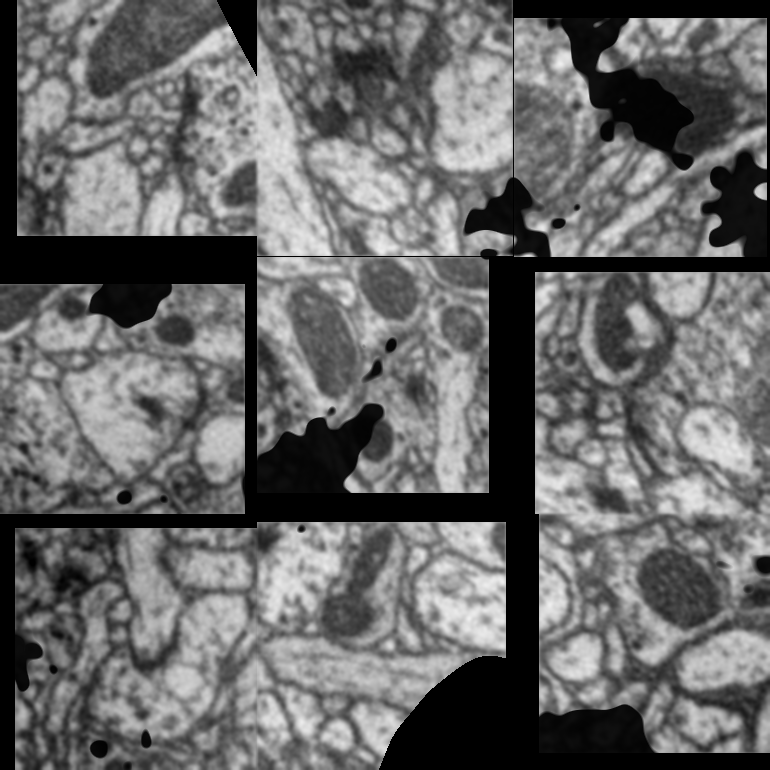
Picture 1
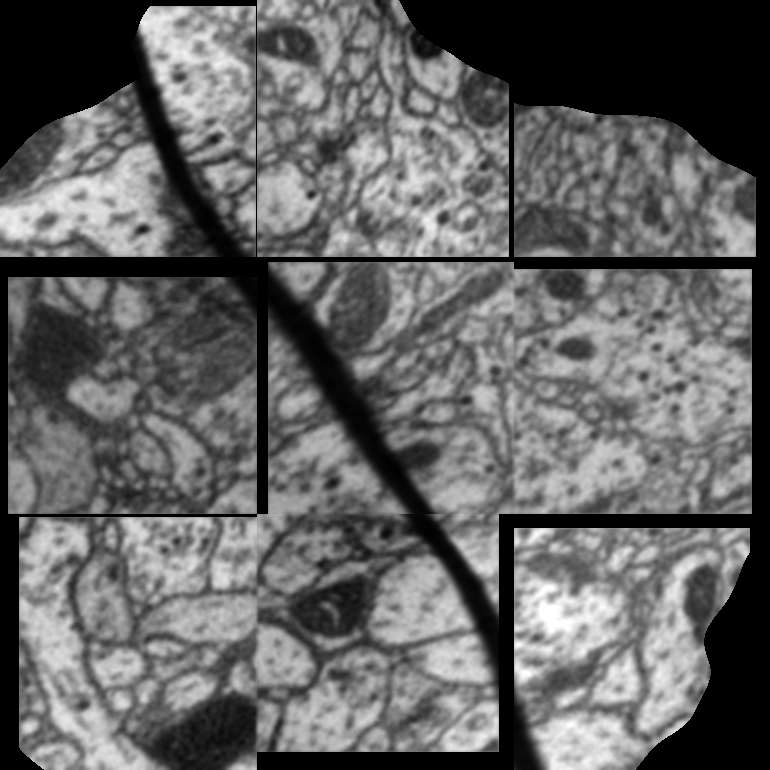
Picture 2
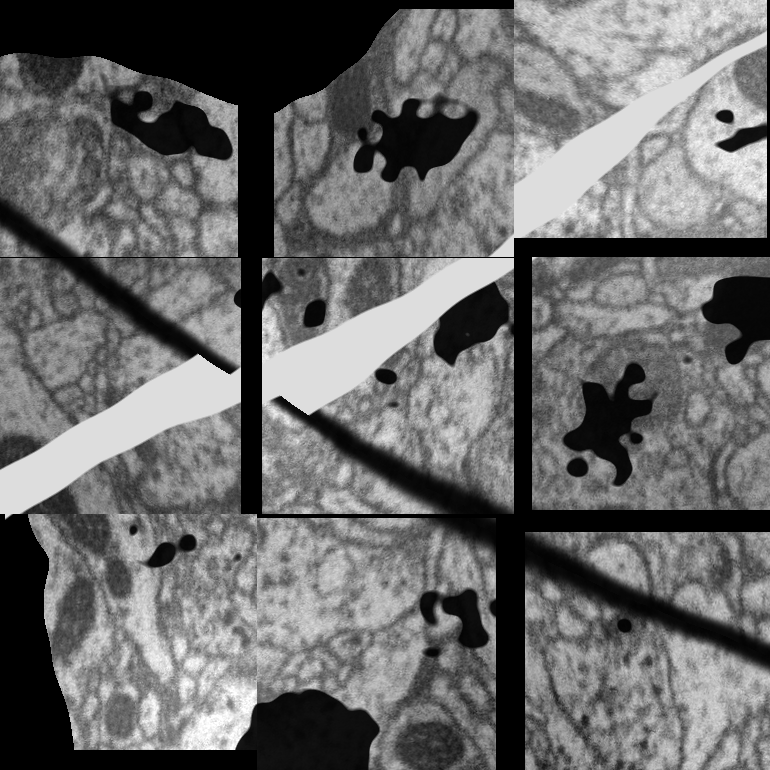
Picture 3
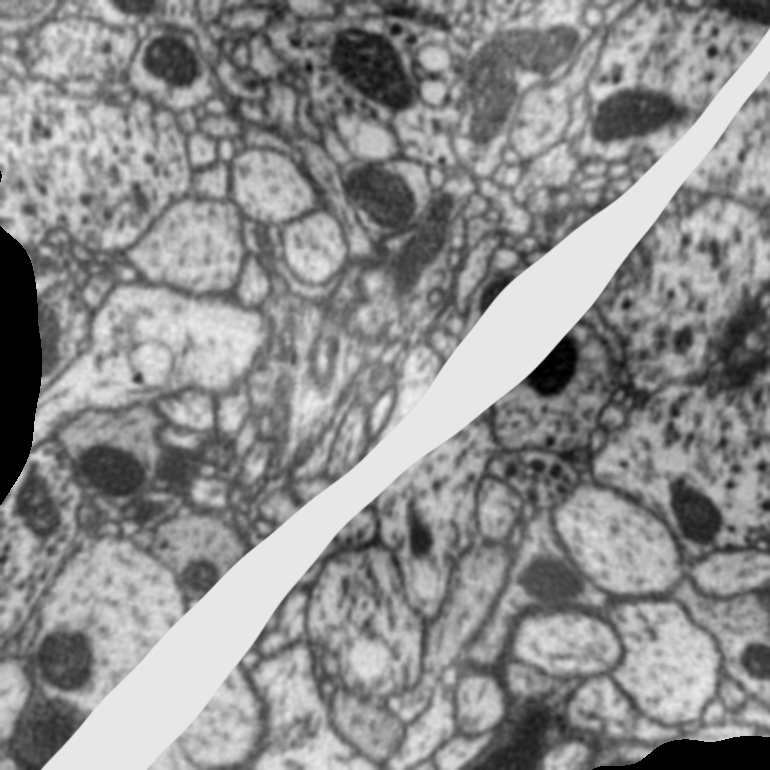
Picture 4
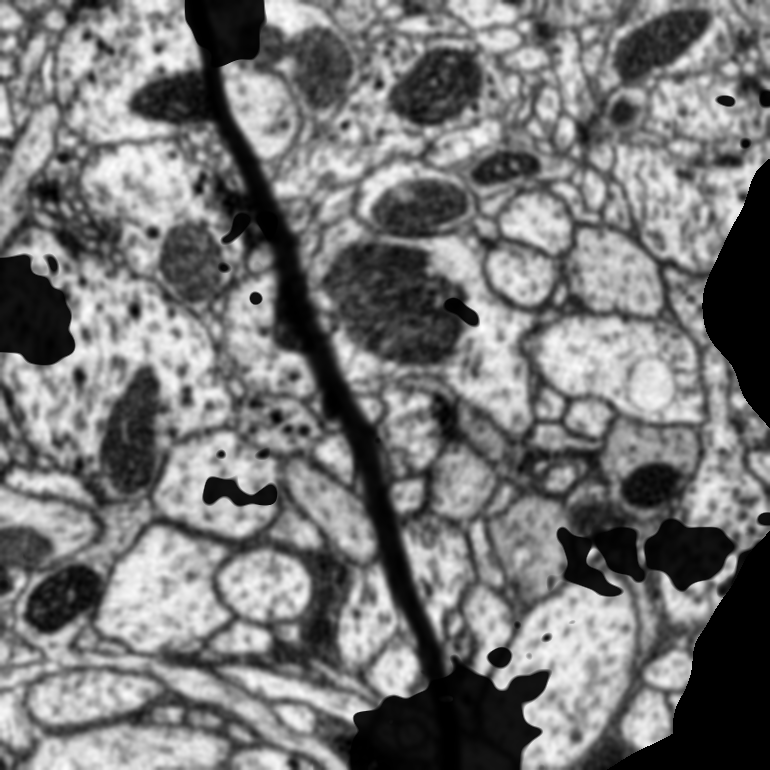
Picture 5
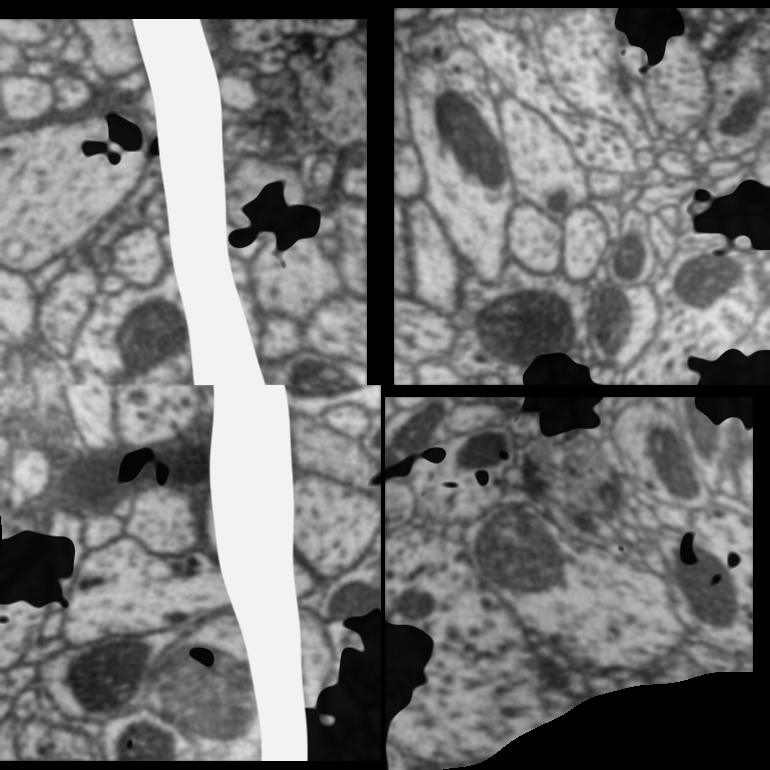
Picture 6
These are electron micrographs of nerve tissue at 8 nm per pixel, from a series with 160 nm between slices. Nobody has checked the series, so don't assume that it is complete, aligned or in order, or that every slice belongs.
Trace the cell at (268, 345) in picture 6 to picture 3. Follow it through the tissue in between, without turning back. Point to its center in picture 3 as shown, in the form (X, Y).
(588, 320)

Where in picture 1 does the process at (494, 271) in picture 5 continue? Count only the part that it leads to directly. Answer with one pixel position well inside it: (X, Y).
(678, 278)

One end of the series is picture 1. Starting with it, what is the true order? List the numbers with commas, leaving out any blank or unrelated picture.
1, 3, 2, 4, 5, 6

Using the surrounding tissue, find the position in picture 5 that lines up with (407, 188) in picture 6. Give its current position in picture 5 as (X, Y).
(554, 415)

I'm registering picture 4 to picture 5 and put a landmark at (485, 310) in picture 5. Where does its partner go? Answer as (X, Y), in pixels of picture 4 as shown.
(339, 305)

